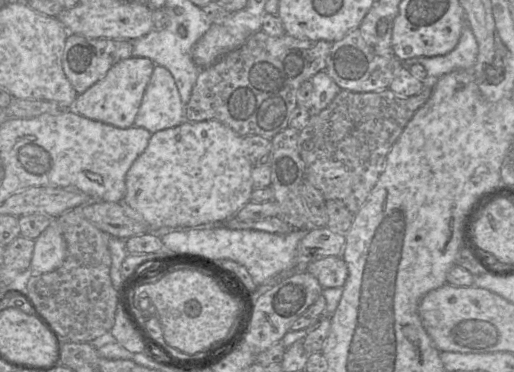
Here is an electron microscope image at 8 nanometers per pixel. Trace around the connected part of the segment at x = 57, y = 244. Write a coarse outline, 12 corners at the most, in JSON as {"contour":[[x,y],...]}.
{"contour":[[56,220],[35,239],[30,276],[59,268],[67,243]]}

